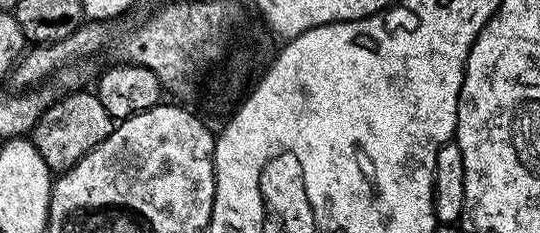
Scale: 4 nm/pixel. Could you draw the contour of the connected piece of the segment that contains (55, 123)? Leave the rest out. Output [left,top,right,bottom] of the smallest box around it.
[32,90,115,173]

